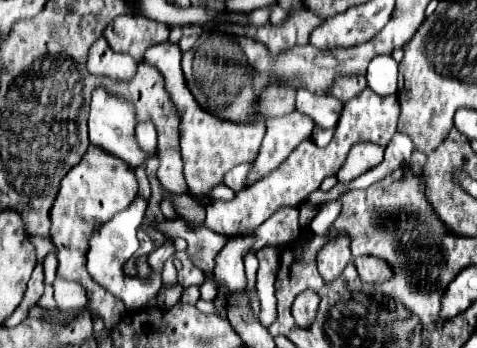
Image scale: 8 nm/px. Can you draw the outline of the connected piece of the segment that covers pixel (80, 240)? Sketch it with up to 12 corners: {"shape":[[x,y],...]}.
{"shape":[[89,145],[51,209],[57,277],[115,327],[127,309],[85,267],[87,237],[137,195],[131,165]]}

